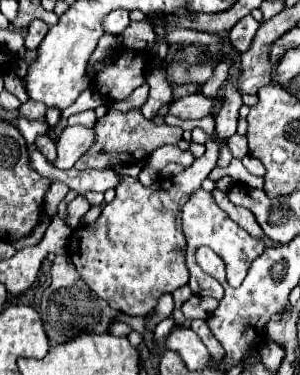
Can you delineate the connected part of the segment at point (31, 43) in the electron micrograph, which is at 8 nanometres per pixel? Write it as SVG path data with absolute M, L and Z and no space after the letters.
M33 21L31 25L29 25L29 29L27 29L27 37L25 37L25 47L27 49L31 49L31 51L35 51L37 47L39 47L39 43L43 41L43 37L47 35L47 31L49 31L49 27L43 23L43 21Z

